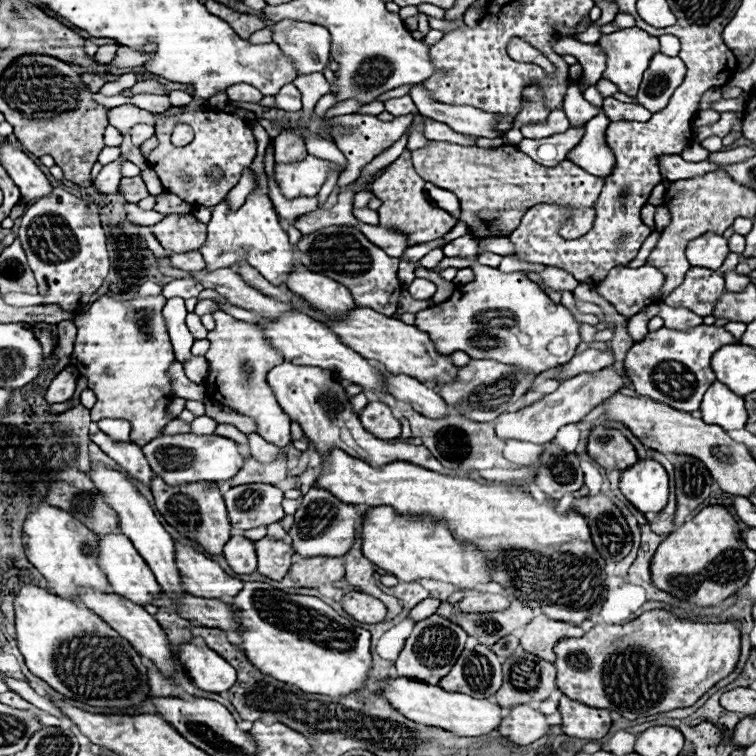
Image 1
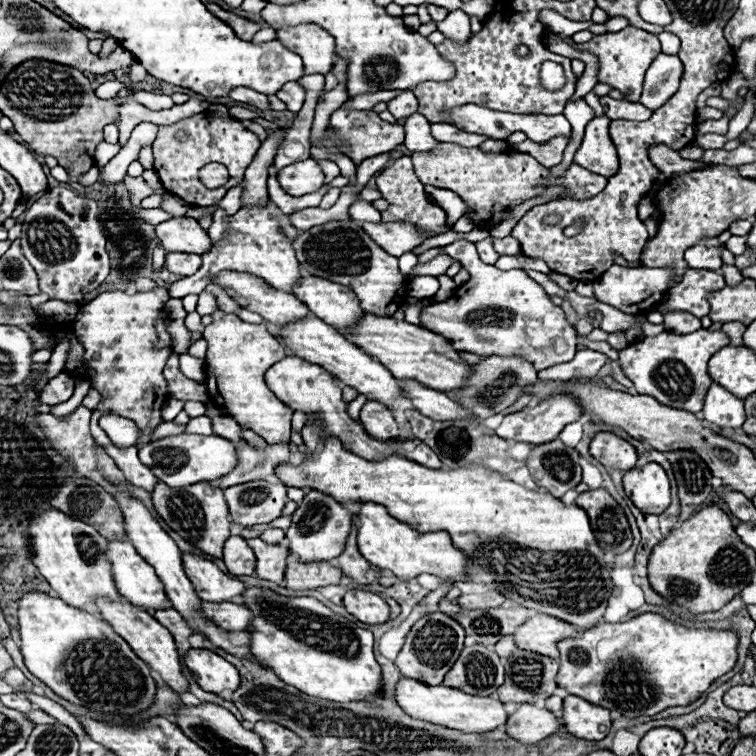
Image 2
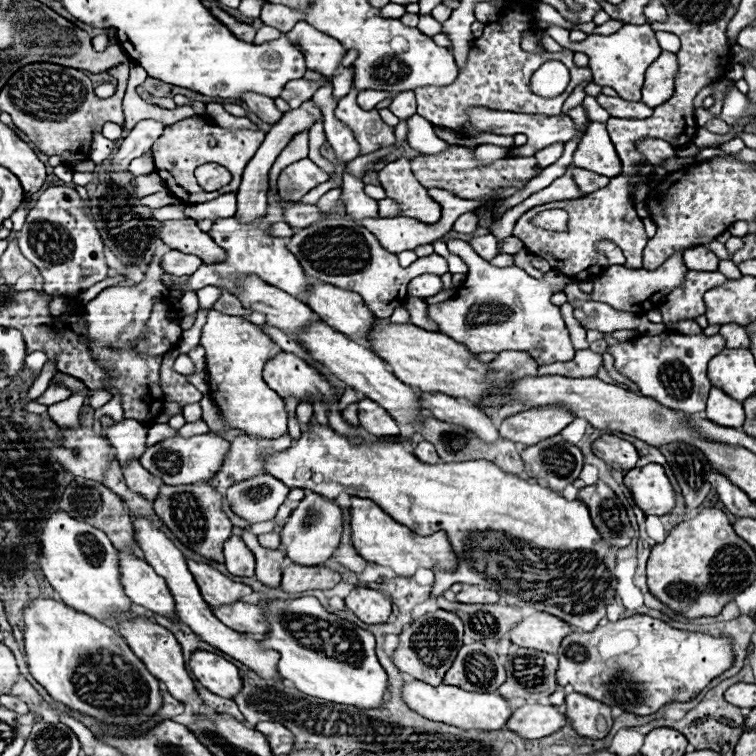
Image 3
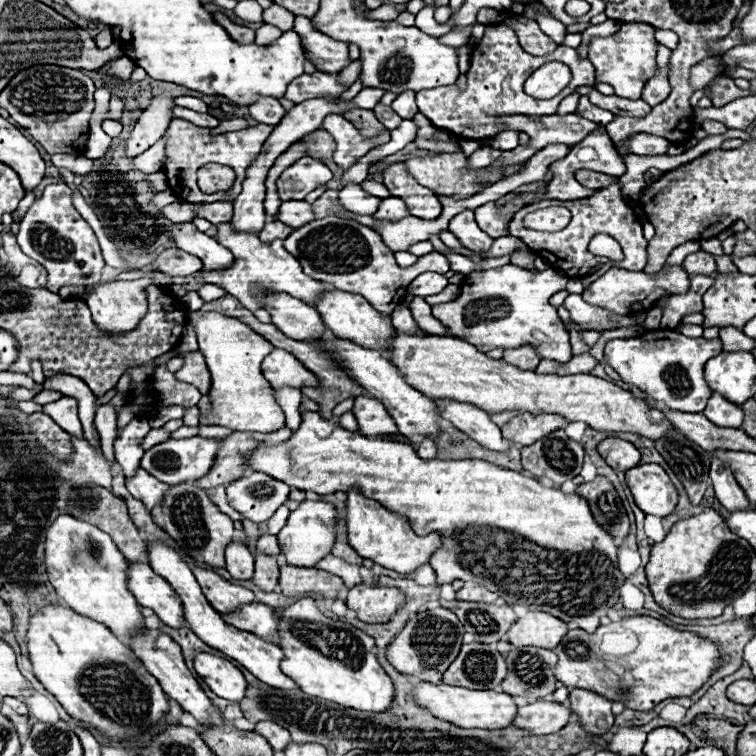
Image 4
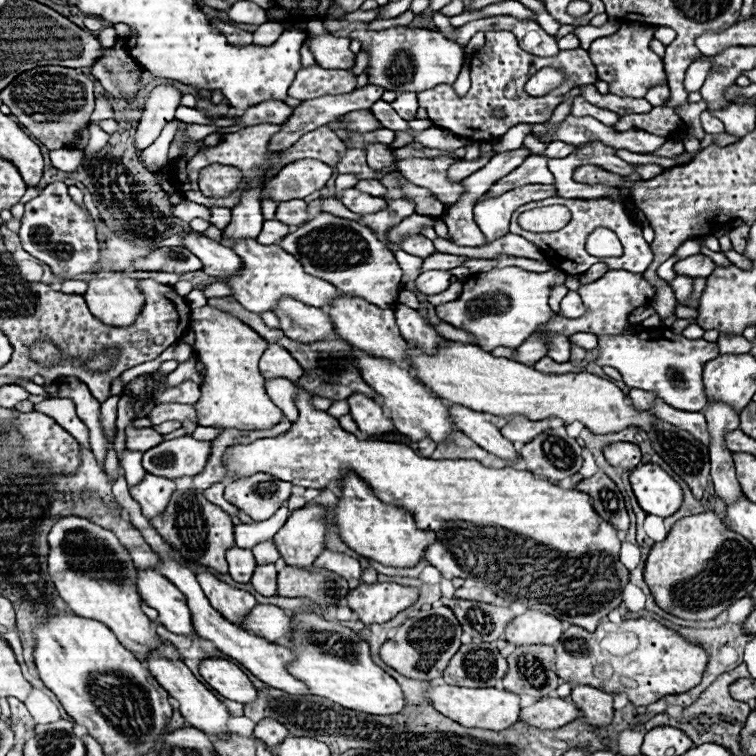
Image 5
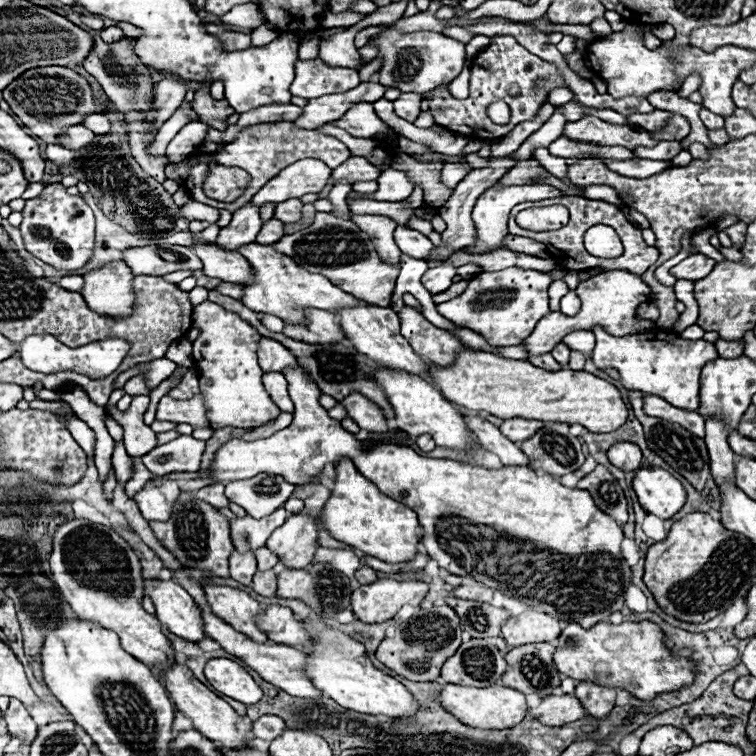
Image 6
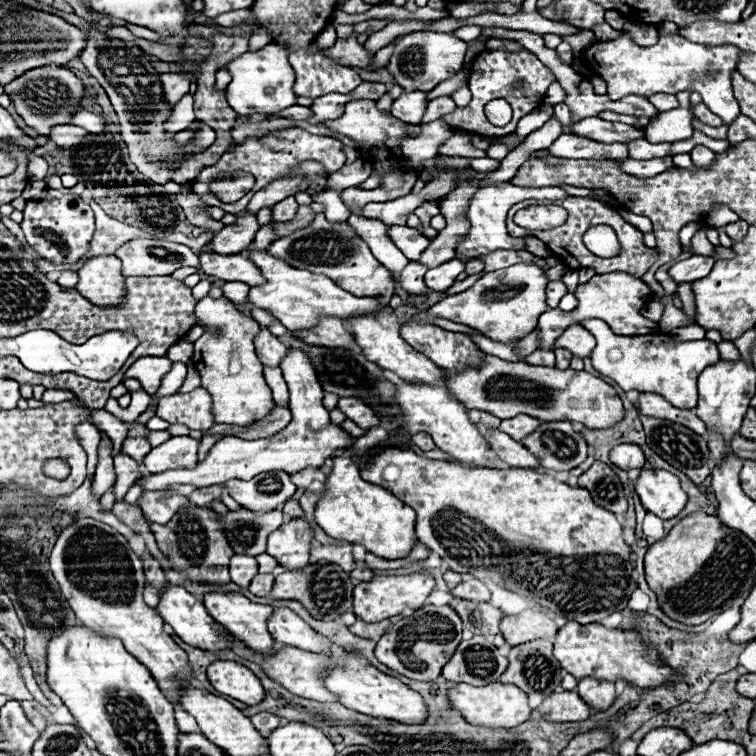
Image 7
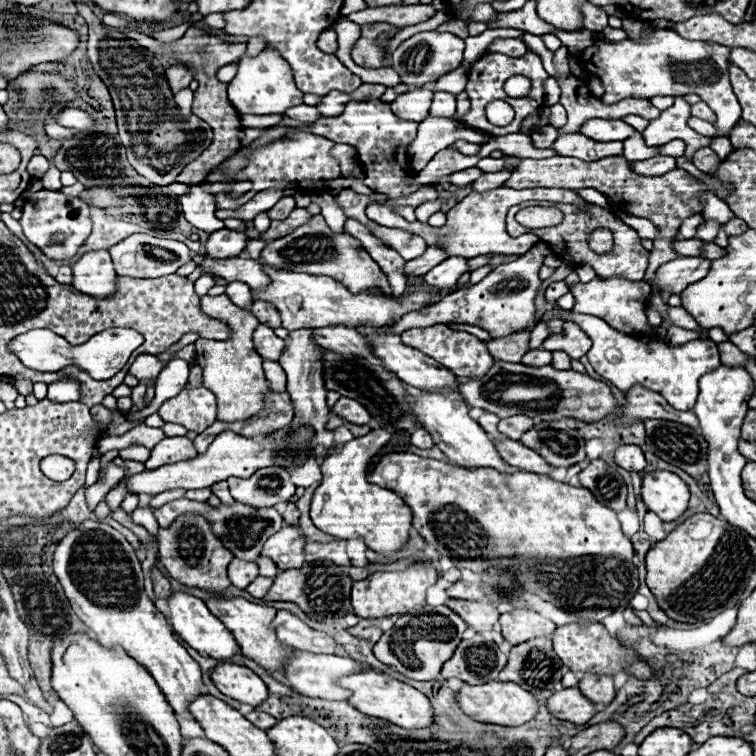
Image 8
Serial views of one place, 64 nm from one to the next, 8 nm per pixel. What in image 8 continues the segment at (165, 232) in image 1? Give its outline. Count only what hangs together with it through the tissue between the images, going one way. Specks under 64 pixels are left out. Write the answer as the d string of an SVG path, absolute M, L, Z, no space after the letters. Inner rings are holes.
M226 258L226 260L204 260L206 272L222 276L228 282L246 282L252 290L264 290L270 286L270 276L262 270L256 260L250 258Z

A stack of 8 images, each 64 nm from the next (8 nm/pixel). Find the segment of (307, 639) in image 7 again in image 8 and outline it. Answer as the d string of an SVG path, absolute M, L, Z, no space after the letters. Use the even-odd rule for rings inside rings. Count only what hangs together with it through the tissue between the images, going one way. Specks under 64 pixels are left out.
M278 610L274 628L278 630L278 638L282 638L282 642L292 646L294 650L322 652L322 654L338 654L342 650L342 646L332 636L310 628L298 616L286 610Z

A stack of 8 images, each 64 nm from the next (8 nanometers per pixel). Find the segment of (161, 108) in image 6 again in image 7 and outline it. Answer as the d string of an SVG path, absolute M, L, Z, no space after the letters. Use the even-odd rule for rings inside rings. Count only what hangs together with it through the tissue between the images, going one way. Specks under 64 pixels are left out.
M166 72L162 74L162 86L164 86L164 98L170 106L174 106L190 86L190 76L184 72Z

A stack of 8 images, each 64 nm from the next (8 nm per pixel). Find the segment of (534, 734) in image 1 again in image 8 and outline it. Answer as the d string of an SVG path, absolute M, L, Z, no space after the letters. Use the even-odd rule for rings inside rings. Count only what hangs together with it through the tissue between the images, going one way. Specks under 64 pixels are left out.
M564 688L554 692L546 706L556 718L568 720L572 724L586 724L600 710L600 706L582 696L578 688Z

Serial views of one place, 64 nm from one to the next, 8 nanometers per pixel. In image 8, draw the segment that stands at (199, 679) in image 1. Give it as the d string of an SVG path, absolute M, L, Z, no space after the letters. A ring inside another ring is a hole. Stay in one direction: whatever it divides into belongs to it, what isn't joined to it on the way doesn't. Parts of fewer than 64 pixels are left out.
M228 662L218 664L212 670L210 678L222 694L226 694L226 696L230 696L242 704L260 706L268 698L266 684L260 680L260 676L256 676L246 666L228 664Z

